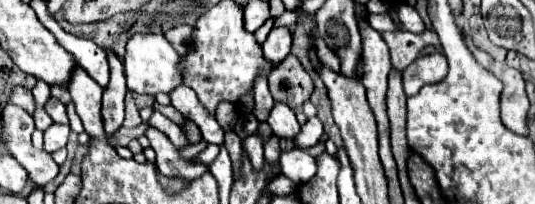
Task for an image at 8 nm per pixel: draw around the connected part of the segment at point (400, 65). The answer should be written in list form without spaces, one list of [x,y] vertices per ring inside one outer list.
[[[426,29],[422,35],[414,35],[414,33],[408,33],[408,31],[398,31],[398,33],[382,35],[382,37],[384,37],[384,41],[390,47],[392,65],[398,71],[406,69],[406,65],[410,65],[420,55],[420,51],[424,47],[428,47],[428,45],[436,47],[436,51],[442,53],[440,39],[438,39],[436,31],[430,31],[430,29]]]

